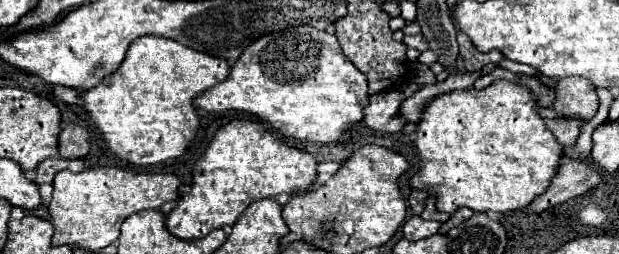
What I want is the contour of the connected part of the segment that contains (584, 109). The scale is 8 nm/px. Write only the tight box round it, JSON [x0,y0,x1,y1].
[552,78,598,120]

